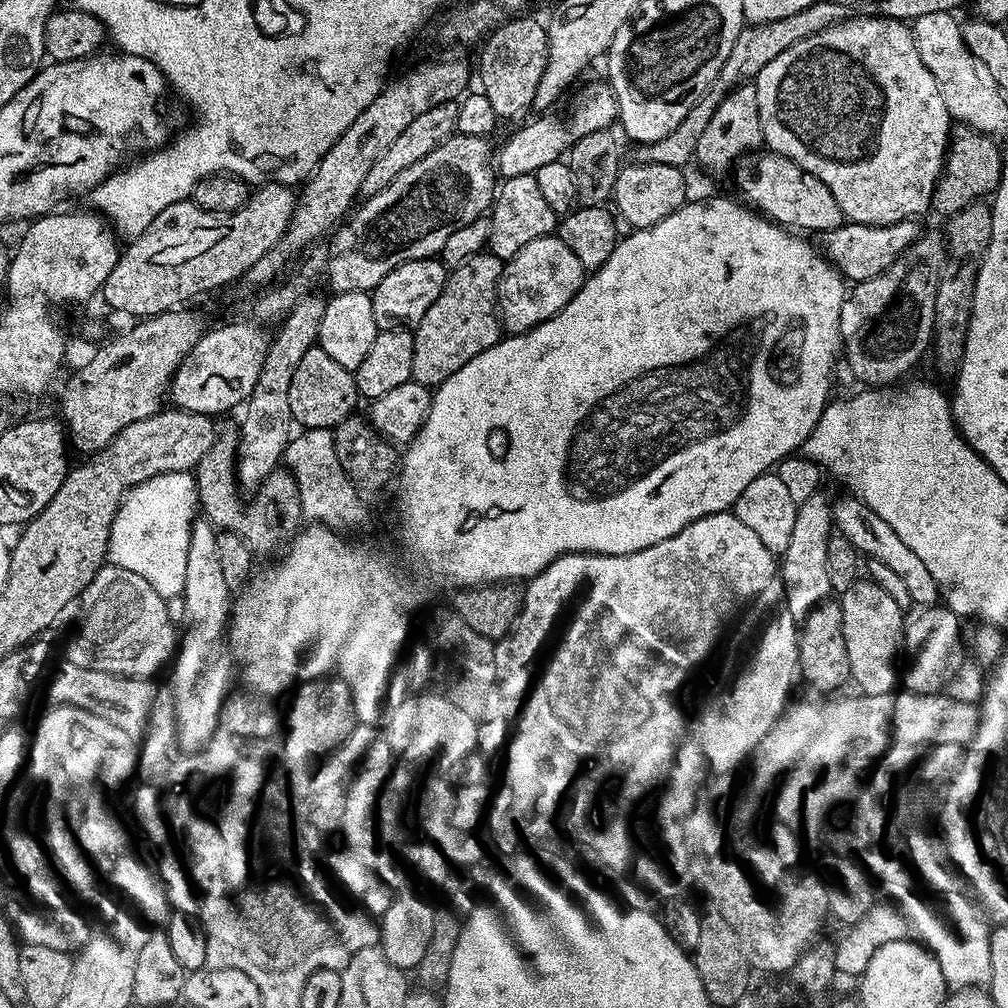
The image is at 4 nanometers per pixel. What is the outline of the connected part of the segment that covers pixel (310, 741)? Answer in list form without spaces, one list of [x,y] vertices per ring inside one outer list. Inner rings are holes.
[[[339,678],[310,680],[301,683],[295,692],[292,709],[286,713],[286,725],[294,734],[294,742],[303,751],[312,758],[320,758],[332,753],[340,744],[351,738],[351,732],[358,723],[358,705],[352,699],[352,691],[348,689],[345,680]]]

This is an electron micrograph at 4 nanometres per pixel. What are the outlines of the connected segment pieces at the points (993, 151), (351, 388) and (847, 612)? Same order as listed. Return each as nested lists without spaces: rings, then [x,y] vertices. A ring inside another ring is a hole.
[[[967,126],[957,129],[952,140],[952,151],[947,155],[942,177],[932,196],[932,208],[940,211],[944,218],[951,218],[966,206],[991,197],[1000,185],[1002,168],[1006,163],[1005,157],[1000,157],[1000,148],[992,141],[995,139],[991,135]]]
[[[318,346],[302,354],[302,362],[298,362],[298,370],[294,370],[294,378],[290,381],[290,414],[301,429],[334,430],[357,411],[356,400],[358,393],[353,369],[338,366],[338,362]]]
[[[858,578],[850,589],[840,594],[838,603],[842,612],[843,638],[846,640],[847,654],[850,655],[851,679],[858,684],[857,689],[866,695],[889,695],[898,672],[892,666],[892,658],[904,636],[904,610],[894,599],[870,578]]]

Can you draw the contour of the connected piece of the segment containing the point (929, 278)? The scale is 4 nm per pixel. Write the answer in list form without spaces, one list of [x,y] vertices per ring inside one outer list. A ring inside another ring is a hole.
[[[936,232],[921,235],[916,243],[904,253],[899,256],[896,261],[885,270],[882,274],[878,274],[869,280],[861,280],[851,285],[850,291],[845,295],[844,305],[840,311],[840,338],[842,341],[842,356],[848,359],[848,368],[860,380],[865,380],[865,385],[880,386],[876,384],[888,384],[891,380],[896,380],[899,376],[904,376],[920,359],[924,356],[924,351],[929,351],[930,345],[934,340],[934,325],[936,322],[936,295],[938,294],[938,282],[940,281],[940,273],[944,271],[946,263],[946,240],[943,235],[940,236]]]

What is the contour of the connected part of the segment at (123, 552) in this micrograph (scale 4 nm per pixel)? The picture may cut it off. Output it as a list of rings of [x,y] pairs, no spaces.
[[[171,472],[150,478],[128,489],[127,496],[120,501],[120,508],[110,529],[108,560],[118,566],[128,564],[180,564],[180,540],[182,548],[190,546],[192,525],[198,516],[196,478],[192,472]]]

